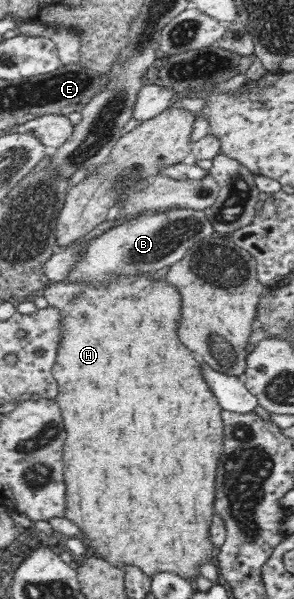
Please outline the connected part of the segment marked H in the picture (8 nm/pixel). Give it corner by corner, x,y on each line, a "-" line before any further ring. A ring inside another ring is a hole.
145,277
113,279
107,286
49,283
43,288
42,296
48,301
49,306
57,307
63,312
63,321
65,321
65,331
61,329
61,343
53,365
53,375
59,383
55,400
67,431
67,439
62,449
63,480
65,480
64,518
79,529
79,535
76,537
84,547
89,547
93,553
97,553
101,559
105,559
117,569
123,569
127,565
137,567
139,571
143,571
143,575
151,579
157,573
177,573
187,581
201,577
199,568
203,565
211,565
217,555
217,549
211,541
211,517
215,515
211,507
215,501
215,469
224,448
224,425
219,417
219,403
211,395
211,391
207,391
205,381
201,381
199,369
195,367
197,361
193,353
185,349
175,337
175,323
181,309
181,296
173,286
169,287
167,282
151,283

